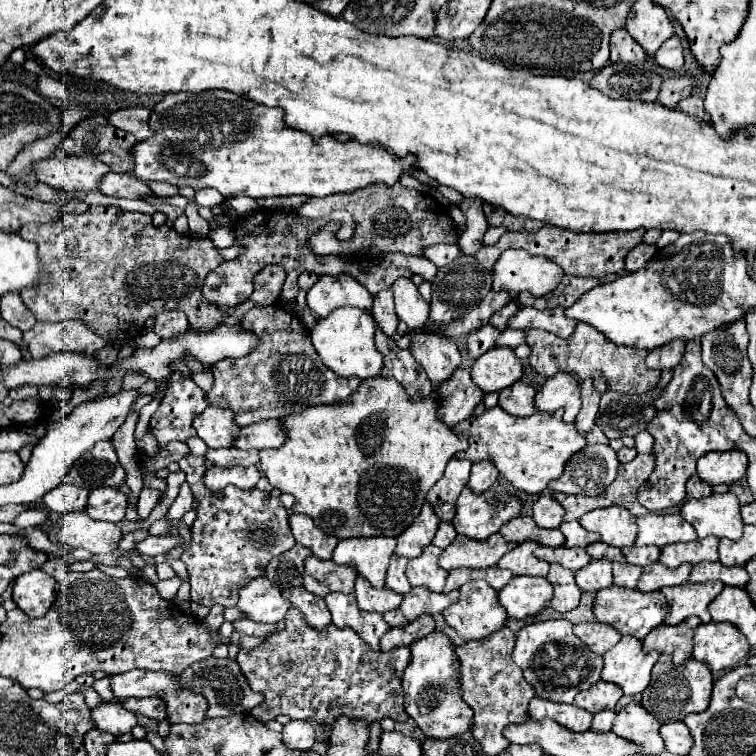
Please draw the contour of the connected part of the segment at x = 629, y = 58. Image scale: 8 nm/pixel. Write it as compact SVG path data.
M625 27L611 33L611 63L639 63L645 61L645 51L629 35Z

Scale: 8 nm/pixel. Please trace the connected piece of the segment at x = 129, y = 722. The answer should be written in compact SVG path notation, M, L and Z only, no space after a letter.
M103 701L97 707L91 709L91 719L95 721L97 729L113 733L113 735L123 735L129 733L137 725L137 715L129 709L123 707L121 701Z

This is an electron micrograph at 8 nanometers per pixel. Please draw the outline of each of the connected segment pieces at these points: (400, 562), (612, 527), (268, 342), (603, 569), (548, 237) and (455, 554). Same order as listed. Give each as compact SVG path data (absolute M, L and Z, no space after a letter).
M393 555L391 557L391 563L389 563L389 571L387 571L387 589L395 591L395 593L409 593L411 591L411 585L405 577L405 567L407 567L407 561L405 557L397 557Z
M605 507L595 509L589 515L581 517L579 523L587 531L595 531L601 535L601 541L613 547L629 547L637 537L635 517L629 515L623 507Z
M277 303L253 307L243 317L241 327L257 335L257 347L245 357L227 357L213 365L211 371L215 381L207 393L213 407L235 413L235 423L239 427L265 419L283 419L317 405L345 401L361 385L361 379L357 377L337 377L331 369L327 369L313 349L309 331L301 325L301 317Z
M597 559L591 561L585 569L579 569L575 573L575 581L579 585L581 591L601 591L605 587L613 585L613 577L611 577L611 563L605 559Z
M543 225L535 233L527 233L527 231L511 233L509 231L499 239L499 243L477 251L475 257L477 257L477 261L481 261L481 265L485 269L493 269L501 251L523 249L531 255L549 257L553 263L557 263L565 271L565 275L603 279L607 275L617 275L619 271L623 271L625 255L643 241L643 233L645 233L643 229L635 229L633 233L569 233L567 229L557 229L555 225Z
M501 533L491 535L489 539L475 541L465 535L457 535L457 539L441 553L439 567L451 571L457 567L493 567L507 551L511 551L515 543L505 541Z

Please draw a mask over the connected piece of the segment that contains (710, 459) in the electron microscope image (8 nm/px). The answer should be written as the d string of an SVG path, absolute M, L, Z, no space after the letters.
M741 449L711 451L697 461L697 473L711 485L733 485L747 471L747 455Z

